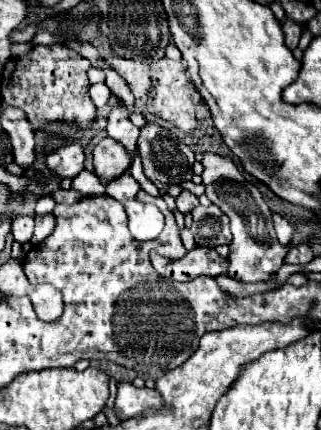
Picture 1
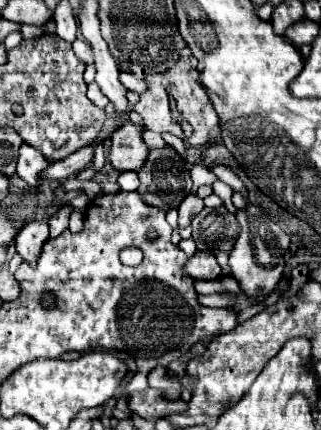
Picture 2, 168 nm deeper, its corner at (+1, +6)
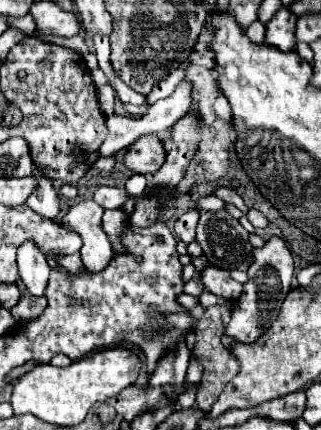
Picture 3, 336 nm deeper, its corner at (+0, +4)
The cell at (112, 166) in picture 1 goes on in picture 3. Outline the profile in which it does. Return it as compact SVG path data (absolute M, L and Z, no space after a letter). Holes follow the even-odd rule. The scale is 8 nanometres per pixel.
M142 136L124 154L124 164L132 172L148 176L160 170L160 166L164 164L164 156L166 150L158 136Z

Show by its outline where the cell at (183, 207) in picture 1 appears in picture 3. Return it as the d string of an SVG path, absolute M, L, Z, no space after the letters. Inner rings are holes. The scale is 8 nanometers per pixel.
M188 210L186 214L182 214L176 224L174 224L174 234L178 240L182 240L184 244L190 244L196 240L196 224L198 224L198 216L200 212L196 210Z

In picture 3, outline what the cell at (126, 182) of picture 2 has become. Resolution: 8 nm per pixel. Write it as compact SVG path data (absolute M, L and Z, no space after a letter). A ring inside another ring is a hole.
M134 174L132 178L128 178L126 182L126 190L134 196L140 196L146 190L146 178L142 174Z

